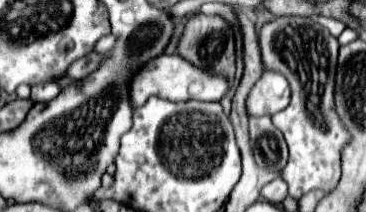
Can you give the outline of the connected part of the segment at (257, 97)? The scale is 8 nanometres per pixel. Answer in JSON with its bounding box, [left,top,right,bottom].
[247,70,291,116]

